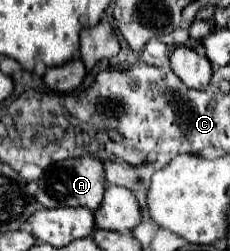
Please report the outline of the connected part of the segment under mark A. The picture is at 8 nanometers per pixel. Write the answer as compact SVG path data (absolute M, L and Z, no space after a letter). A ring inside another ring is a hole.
M79 157L79 159L65 159L59 161L43 171L37 181L35 199L43 207L87 207L91 211L99 209L105 193L105 179L103 179L103 165L95 157Z

